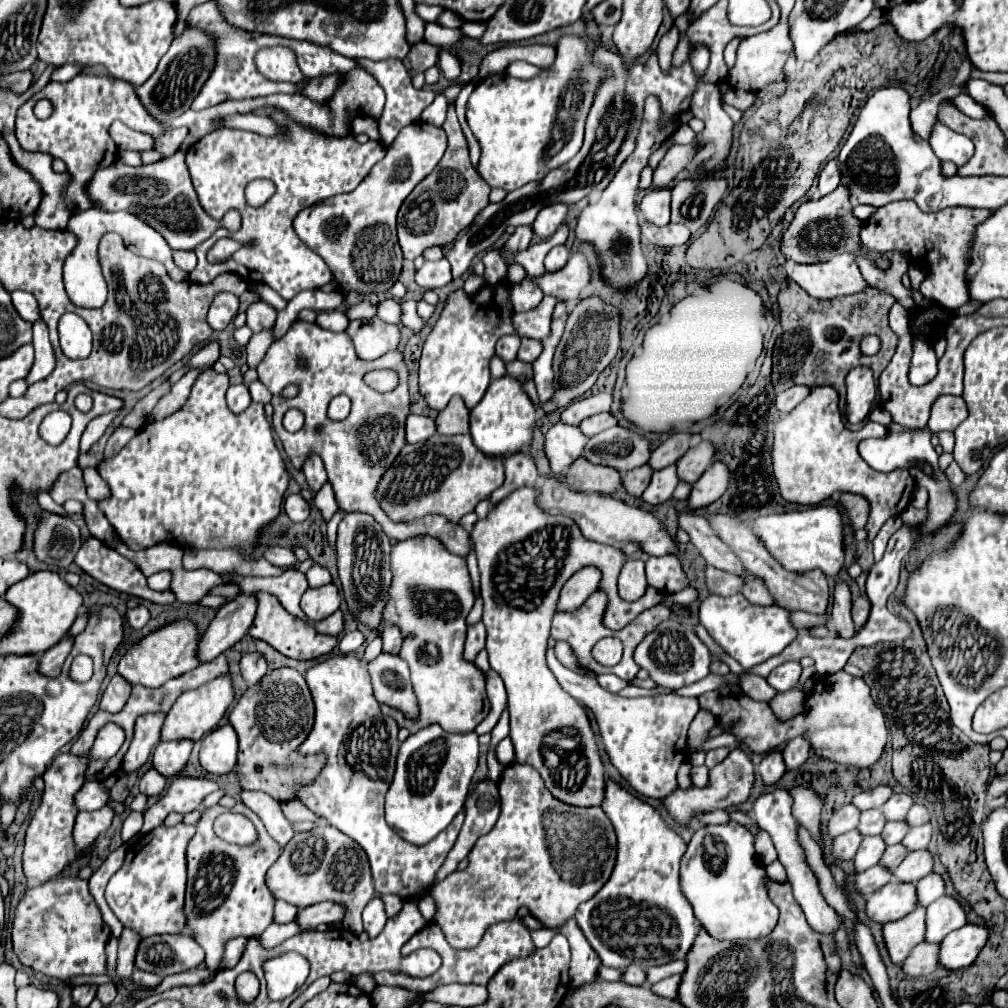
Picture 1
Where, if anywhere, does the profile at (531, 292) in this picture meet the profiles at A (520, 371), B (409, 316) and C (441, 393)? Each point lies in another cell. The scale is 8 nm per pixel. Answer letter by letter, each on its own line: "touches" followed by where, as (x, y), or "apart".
A: apart
B: apart
C: touches (511, 300)

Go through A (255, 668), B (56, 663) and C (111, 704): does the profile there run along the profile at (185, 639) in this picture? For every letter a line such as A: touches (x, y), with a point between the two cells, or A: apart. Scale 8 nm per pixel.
A: apart
B: apart
C: touches (125, 679)

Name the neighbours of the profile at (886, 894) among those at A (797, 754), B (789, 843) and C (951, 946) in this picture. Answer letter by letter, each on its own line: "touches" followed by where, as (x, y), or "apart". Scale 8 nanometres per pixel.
A: apart
B: apart
C: apart

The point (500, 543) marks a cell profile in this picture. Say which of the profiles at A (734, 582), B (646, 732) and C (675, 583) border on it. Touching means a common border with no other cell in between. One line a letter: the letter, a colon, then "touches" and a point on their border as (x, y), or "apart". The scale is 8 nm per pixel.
A: apart
B: touches (559, 682)
C: touches (655, 588)

